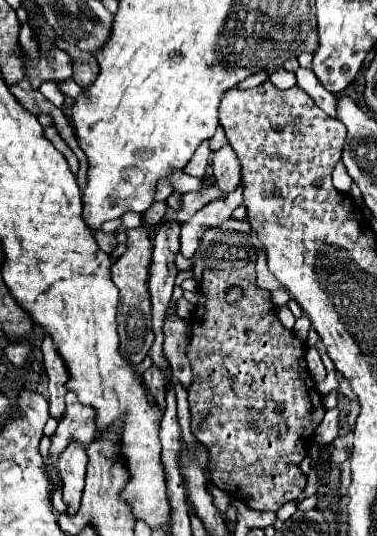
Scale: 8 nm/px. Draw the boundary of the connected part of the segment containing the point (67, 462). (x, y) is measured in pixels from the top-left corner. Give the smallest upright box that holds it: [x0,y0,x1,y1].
[58,442,88,516]

